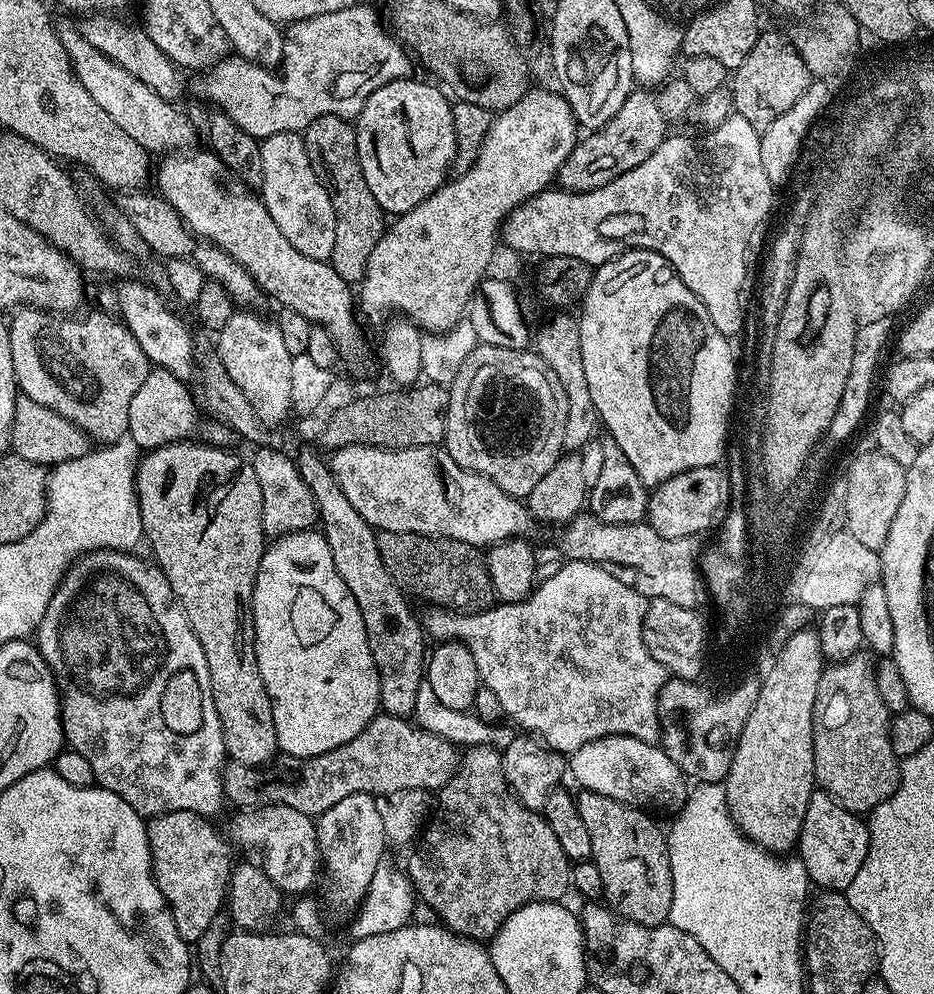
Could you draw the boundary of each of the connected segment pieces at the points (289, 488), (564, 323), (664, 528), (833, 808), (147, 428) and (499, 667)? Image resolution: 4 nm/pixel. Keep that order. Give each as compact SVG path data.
M257 447L250 456L254 474L258 474L258 486L262 486L262 526L268 538L285 536L290 532L303 532L317 523L317 509L310 486L301 478L296 462L275 447Z
M560 310L540 328L540 333L534 336L534 351L540 356L546 366L558 378L558 386L562 386L562 394L566 394L566 434L562 434L565 449L583 450L593 443L592 436L598 432L598 417L592 407L590 386L586 386L586 370L582 366L582 346L580 345L580 326L575 315Z
M698 466L686 470L651 489L646 523L662 534L662 538L699 537L700 532L717 523L722 509L729 503L729 489L729 477L723 467Z
M813 791L810 802L806 806L806 818L802 818L798 859L806 866L806 874L813 885L820 890L847 890L850 882L854 882L854 874L862 870L862 862L866 862L868 849L868 826L857 813L846 810L834 802L825 792Z
M153 367L149 371L145 382L130 402L127 419L128 438L136 444L137 449L152 451L194 436L198 428L198 414L188 387L185 381L165 368Z
M568 560L553 576L548 576L545 580L543 577L533 588L531 596L521 600L519 604L497 603L495 606L485 608L482 612L472 612L471 614L432 606L432 609L422 616L423 631L429 637L432 635L433 641L436 642L459 640L461 644L466 645L470 654L474 654L474 666L478 666L481 685L492 691L492 696L500 703L501 710L509 716L508 720L516 726L521 724L524 727L521 729L525 733L535 734L554 752L571 754L588 742L594 742L595 739L610 735L633 736L636 739L652 742L660 735L660 719L656 713L656 699L660 697L662 686L670 679L670 674L662 666L662 662L658 662L658 658L654 658L650 654L650 650L646 650L646 642L642 638L642 622L646 618L648 600L629 581L627 584L626 581L619 580L612 572L615 571L609 570L605 565L595 564L593 560Z

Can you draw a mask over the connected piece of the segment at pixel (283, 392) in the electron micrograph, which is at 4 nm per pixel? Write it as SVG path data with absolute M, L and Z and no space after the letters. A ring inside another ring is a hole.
M236 310L215 340L221 366L231 382L242 390L261 423L275 426L290 416L290 366L293 356L282 342L282 330L278 330L269 317L267 320L259 316L256 310Z

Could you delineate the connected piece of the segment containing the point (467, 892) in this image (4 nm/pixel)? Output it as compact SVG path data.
M474 745L465 747L460 757L460 765L456 767L456 772L445 782L443 788L439 789L440 809L436 812L436 817L427 825L423 833L428 838L428 868L420 868L416 872L416 881L411 883L415 895L420 896L437 912L439 923L452 932L457 932L460 936L467 936L469 940L478 940L481 942L491 941L503 923L510 918L512 912L518 910L524 904L534 903L536 901L563 901L564 895L570 892L570 861L568 856L562 850L562 845L558 843L558 837L554 835L554 830L550 830L550 822L536 810L527 808L520 800L512 795L512 790L506 782L504 773L504 757L501 749L493 748L490 745Z

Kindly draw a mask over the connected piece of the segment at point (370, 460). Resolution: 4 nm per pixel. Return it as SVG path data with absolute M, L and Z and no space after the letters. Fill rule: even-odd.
M355 444L335 449L330 456L330 467L350 505L365 522L381 532L421 532L424 536L448 536L467 544L491 546L503 540L527 537L534 525L534 517L523 499L507 496L490 478L458 466L440 446L371 448Z

